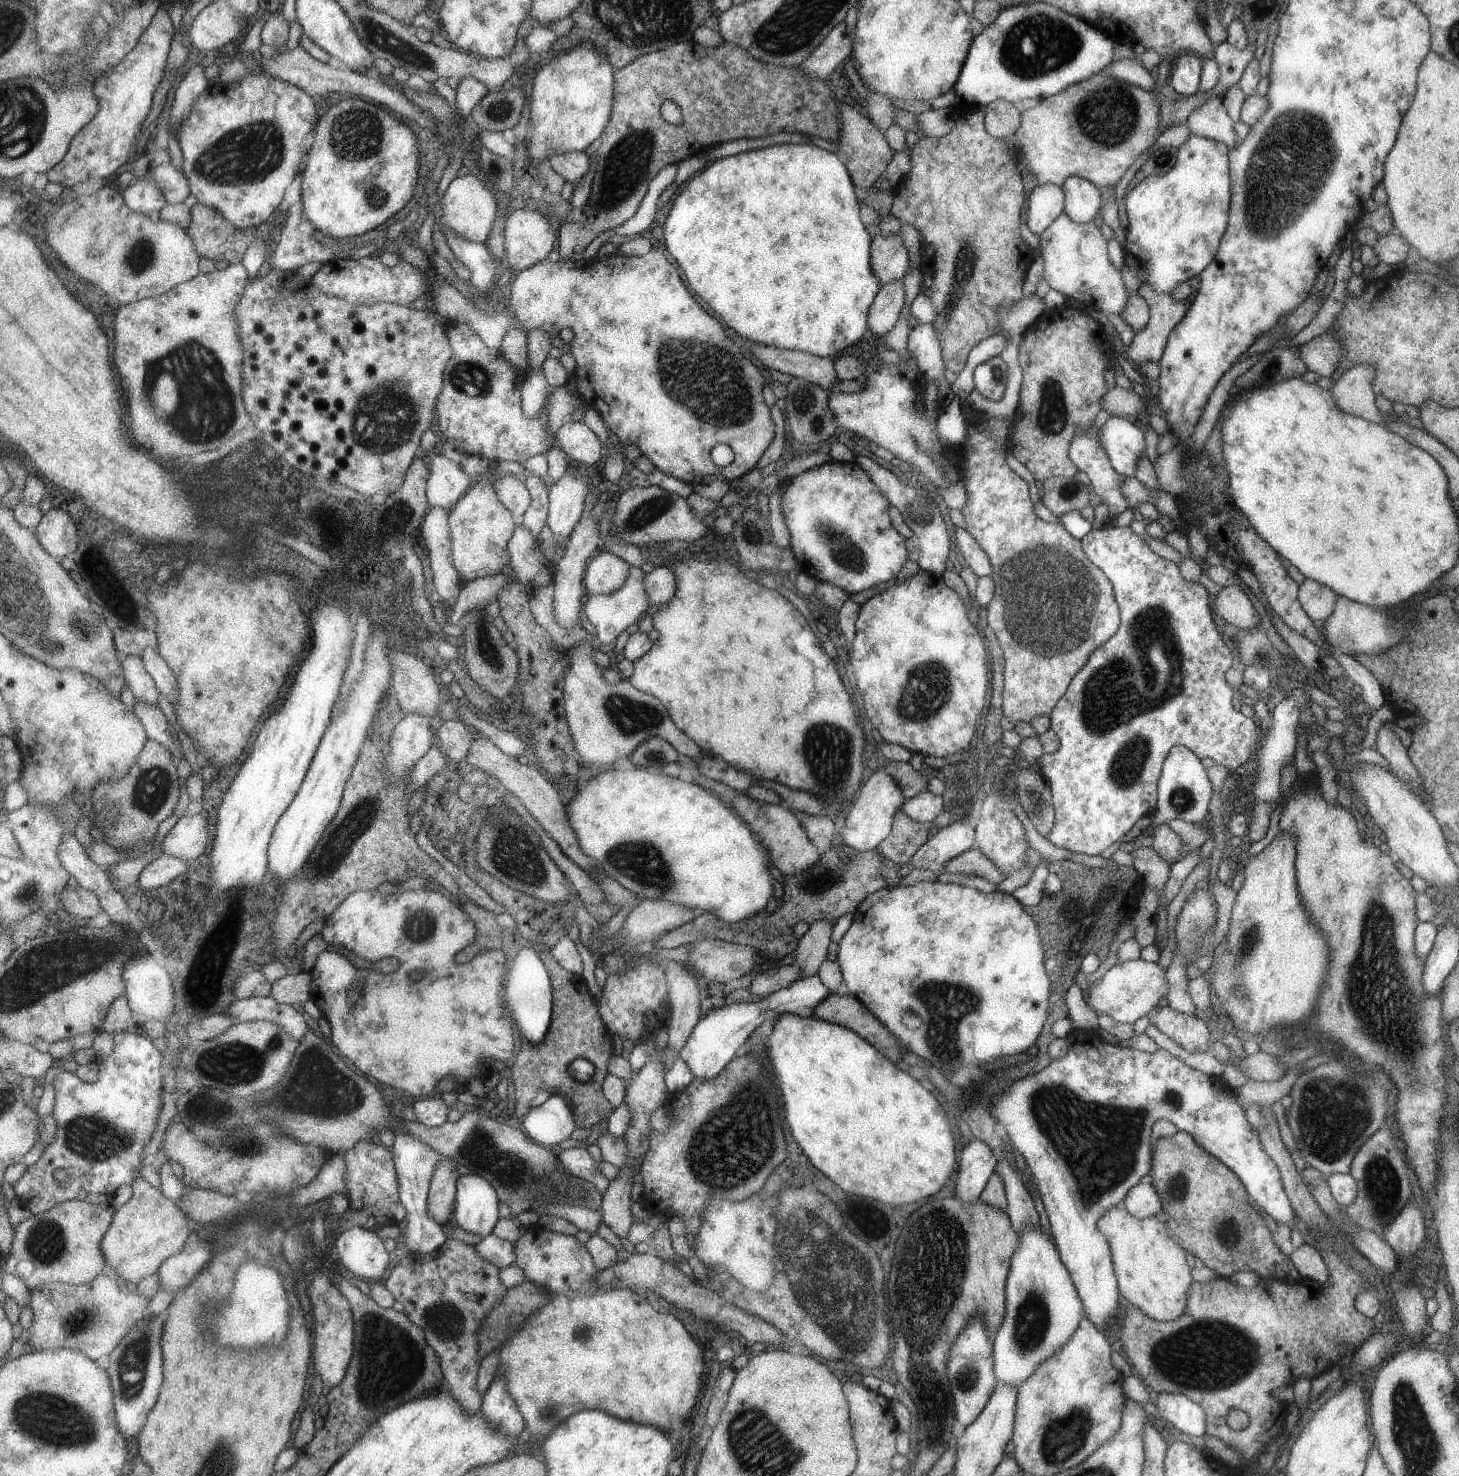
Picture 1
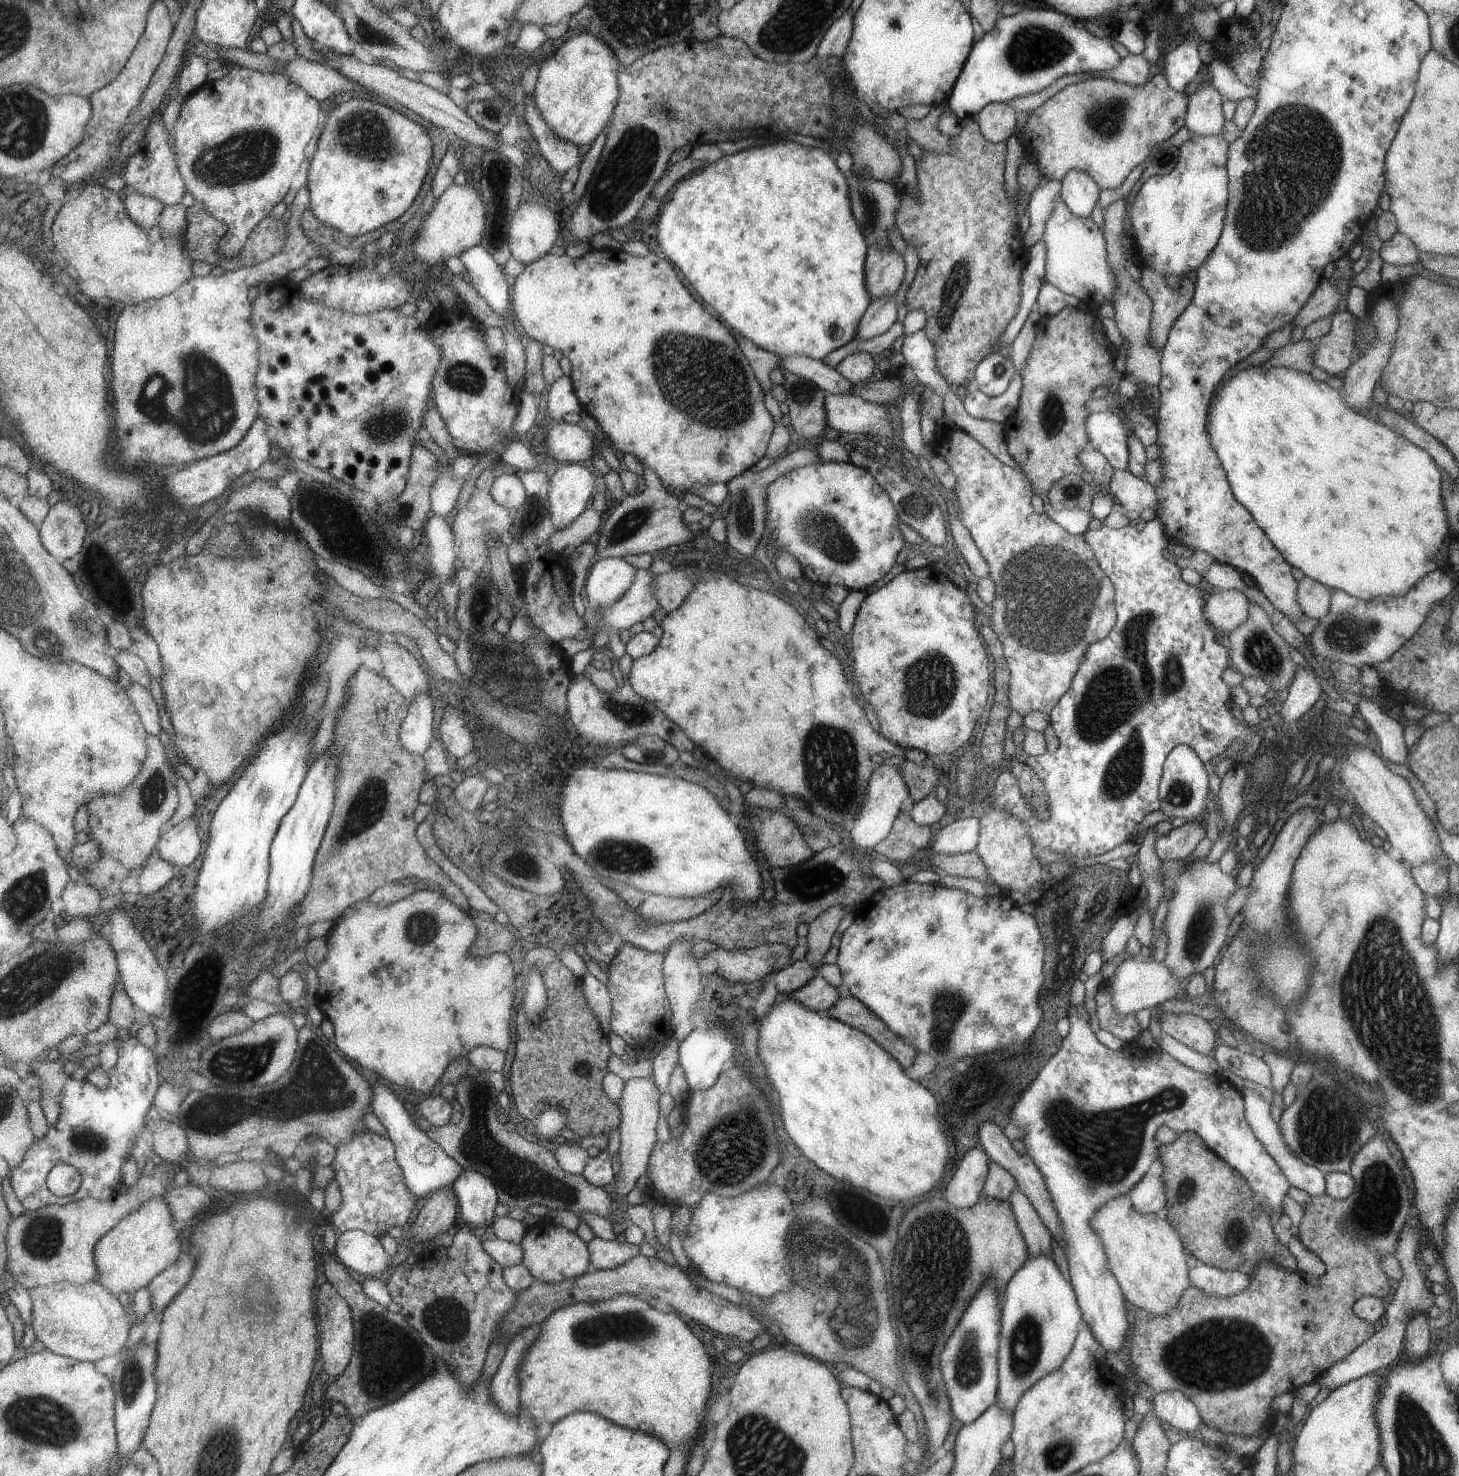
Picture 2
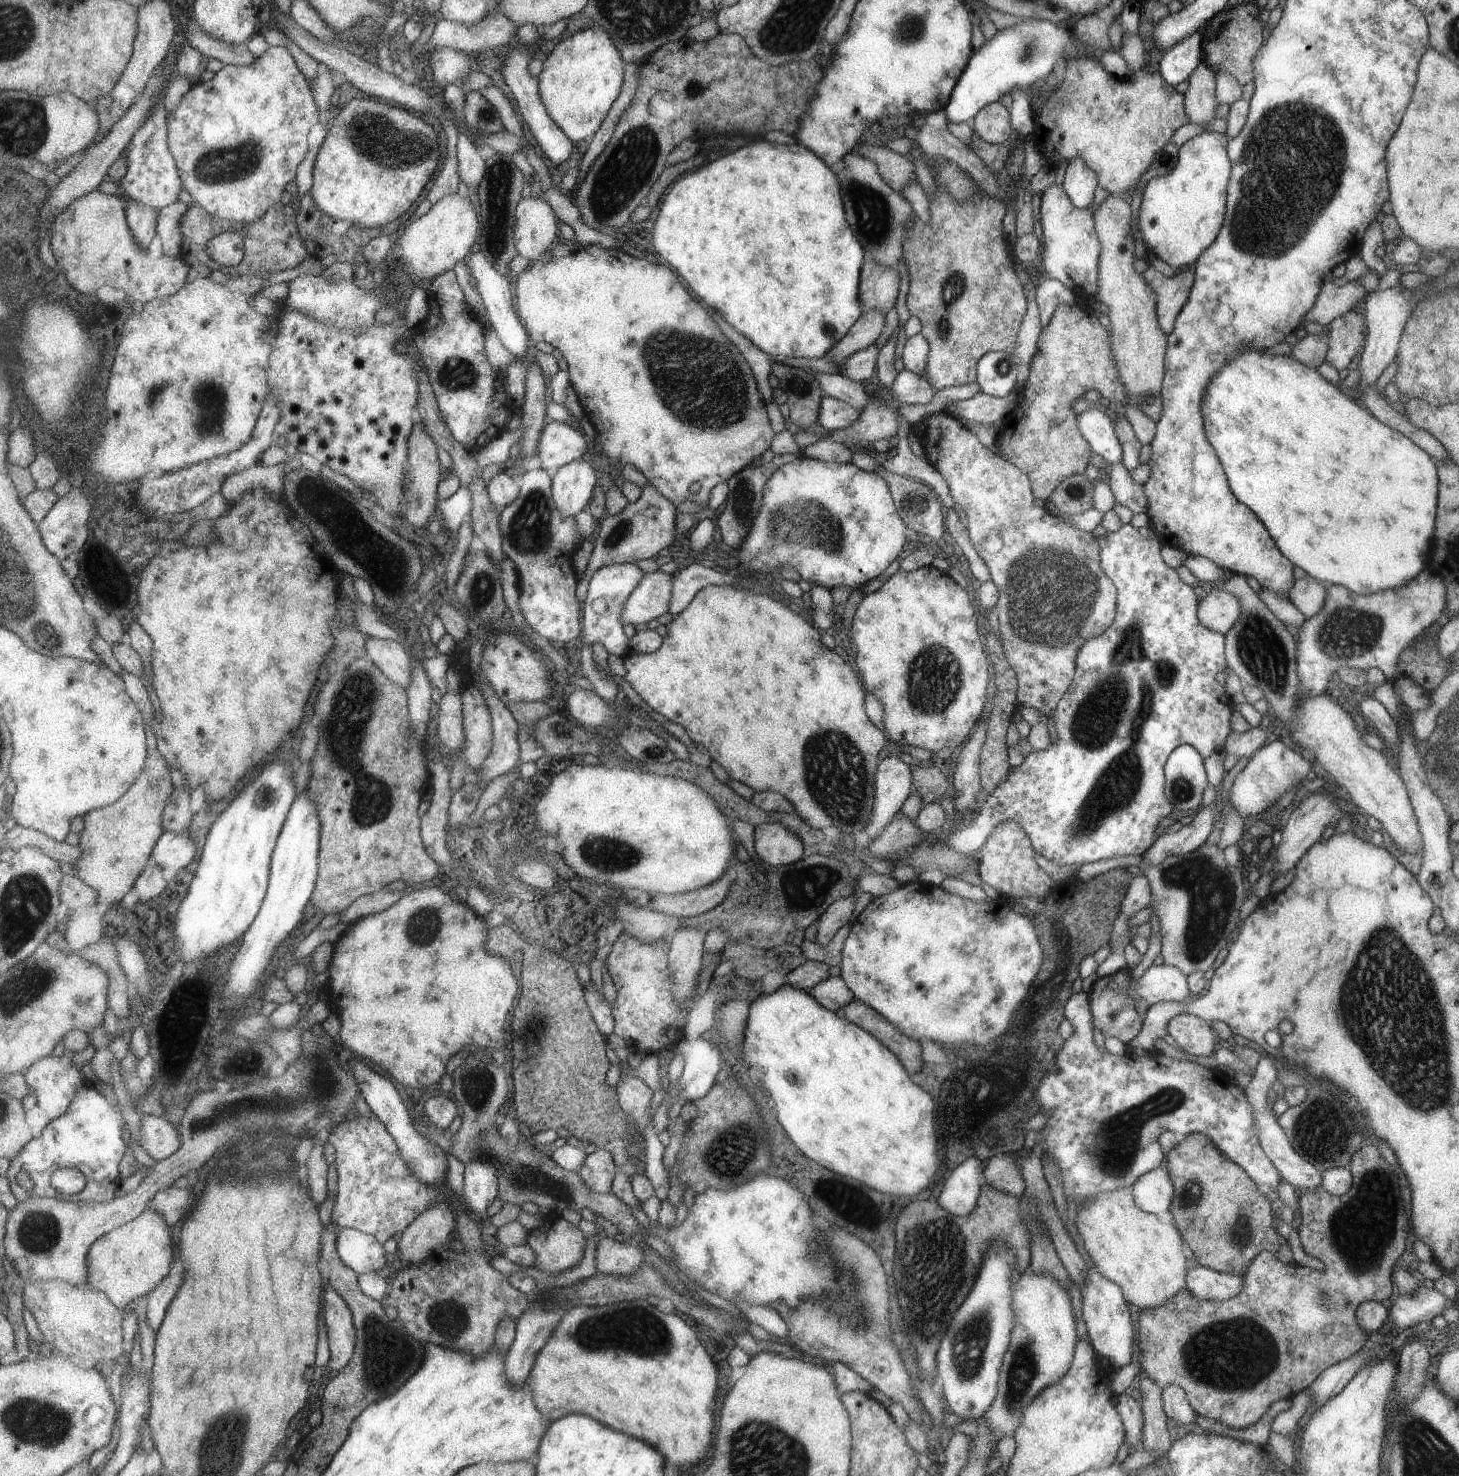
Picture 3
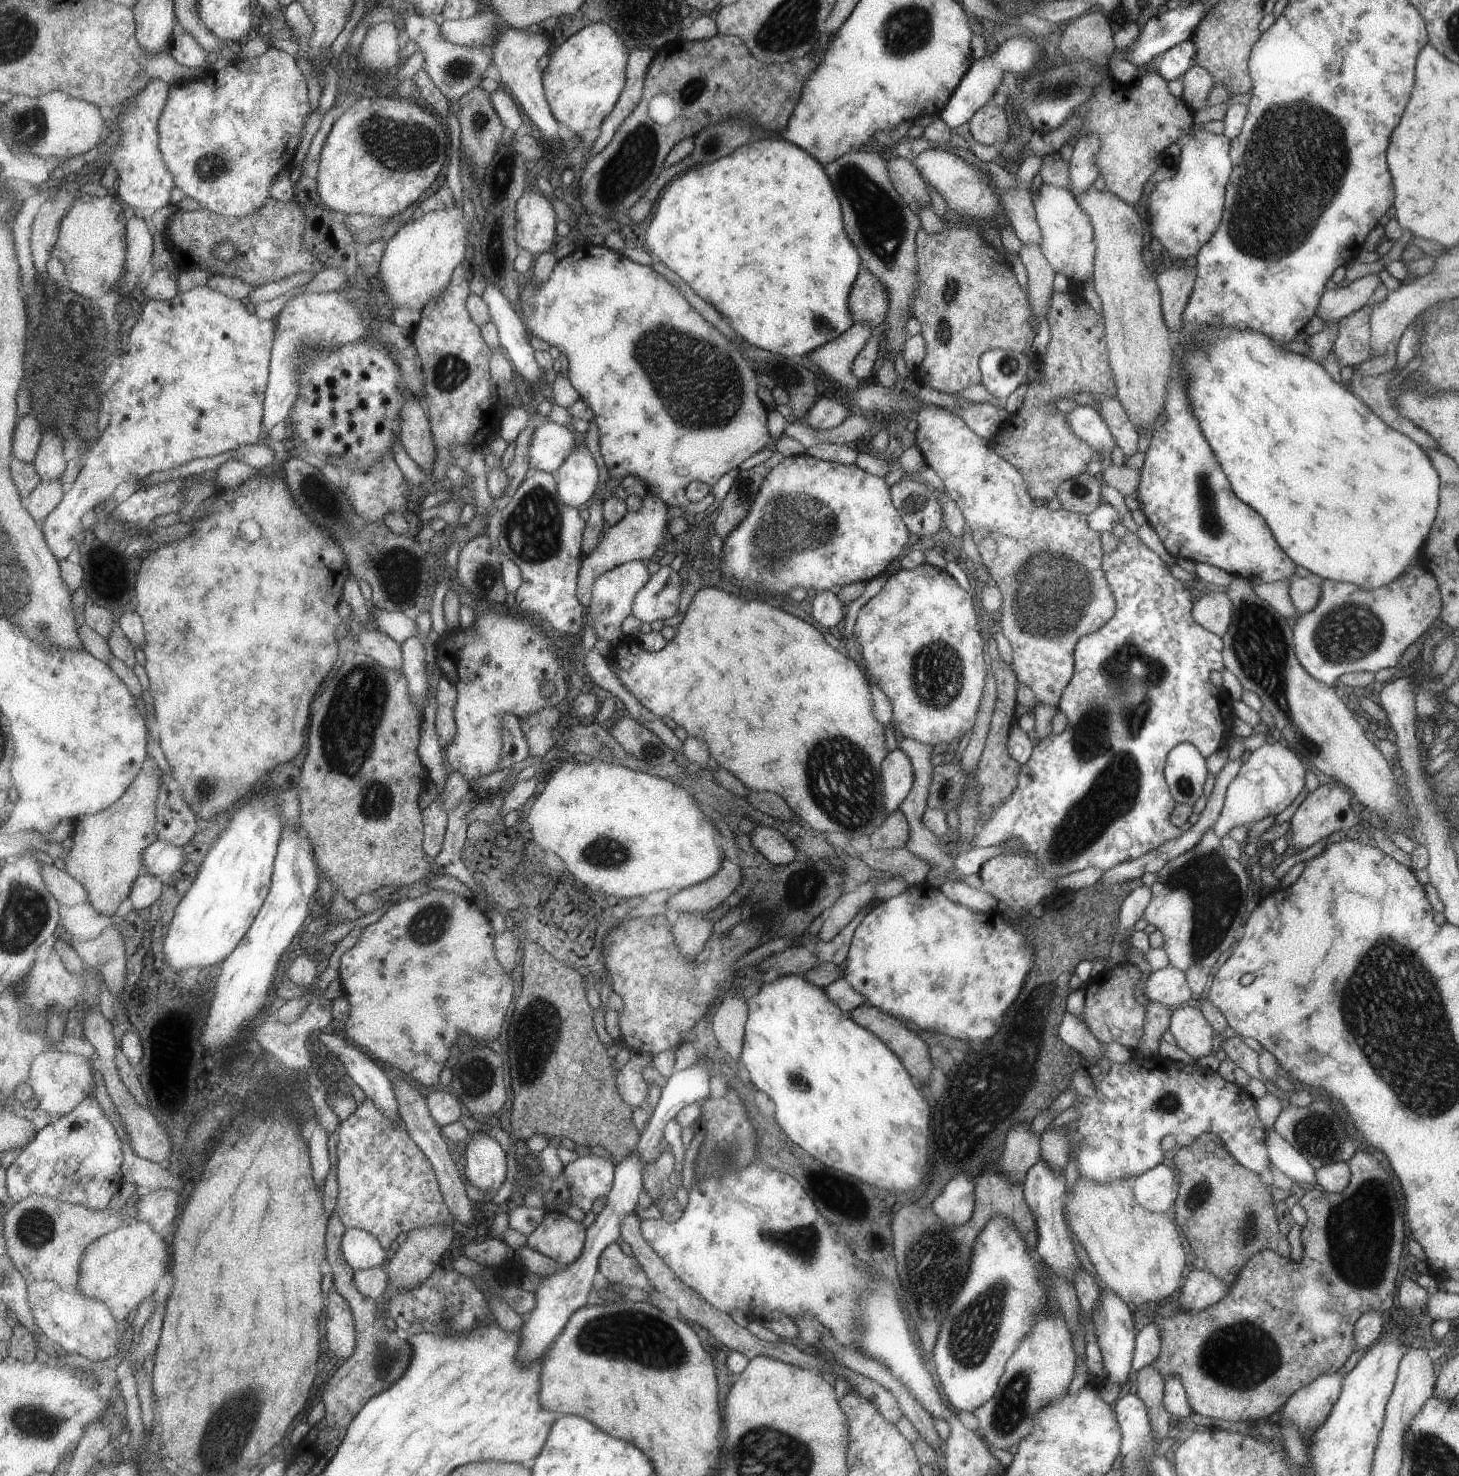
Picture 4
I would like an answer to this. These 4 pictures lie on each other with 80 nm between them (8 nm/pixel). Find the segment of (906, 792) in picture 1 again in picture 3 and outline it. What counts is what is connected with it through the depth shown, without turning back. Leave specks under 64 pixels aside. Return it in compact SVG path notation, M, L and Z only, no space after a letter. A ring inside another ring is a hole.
M934 764L928 768L911 766L911 791L917 791L922 802L939 803L949 788L945 766Z

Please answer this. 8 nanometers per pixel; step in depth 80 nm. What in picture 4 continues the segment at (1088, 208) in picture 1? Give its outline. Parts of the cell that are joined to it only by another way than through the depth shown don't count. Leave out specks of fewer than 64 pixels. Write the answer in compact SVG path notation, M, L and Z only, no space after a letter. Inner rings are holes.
M1095 133L1079 135L1072 144L1073 152L1068 161L1069 184L1067 190L1074 198L1091 188L1098 175L1097 165L1094 163L1100 147L1100 138Z

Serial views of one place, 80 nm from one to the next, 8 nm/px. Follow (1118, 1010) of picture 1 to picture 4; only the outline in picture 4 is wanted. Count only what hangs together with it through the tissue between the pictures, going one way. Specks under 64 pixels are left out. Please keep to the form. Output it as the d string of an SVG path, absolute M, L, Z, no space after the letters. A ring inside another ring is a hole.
M1169 964L1158 970L1151 970L1145 982L1145 996L1153 1003L1168 1007L1179 1007L1194 1001L1185 973Z

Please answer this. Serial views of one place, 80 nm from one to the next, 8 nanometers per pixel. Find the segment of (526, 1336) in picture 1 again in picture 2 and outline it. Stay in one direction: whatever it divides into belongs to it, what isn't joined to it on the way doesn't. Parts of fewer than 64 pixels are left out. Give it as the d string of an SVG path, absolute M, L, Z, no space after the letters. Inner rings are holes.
M548 1219L537 1222L528 1229L521 1246L524 1250L522 1262L533 1276L544 1283L560 1283L581 1276L592 1270L589 1242L585 1242L576 1231L549 1222ZM621 1295L615 1297L611 1301L601 1301L595 1303L575 1303L559 1310L556 1310L549 1318L546 1318L542 1324L542 1331L539 1338L533 1343L529 1349L528 1356L522 1362L520 1379L522 1382L522 1391L520 1394L520 1402L523 1409L531 1409L536 1423L550 1422L555 1424L571 1413L583 1411L588 1413L597 1413L603 1418L608 1418L615 1424L630 1428L634 1431L641 1431L657 1437L662 1443L669 1448L674 1449L675 1446L685 1446L691 1438L697 1436L701 1420L703 1420L703 1408L705 1408L705 1400L709 1394L709 1358L707 1352L703 1348L703 1344L691 1334L691 1330L677 1318L673 1313L659 1314L655 1312L651 1306L647 1306L646 1302L641 1302L634 1296Z

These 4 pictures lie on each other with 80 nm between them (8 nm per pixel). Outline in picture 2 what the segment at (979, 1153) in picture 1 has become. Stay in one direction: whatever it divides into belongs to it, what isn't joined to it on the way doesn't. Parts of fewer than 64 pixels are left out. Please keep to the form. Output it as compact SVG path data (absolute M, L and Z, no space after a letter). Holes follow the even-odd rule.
M981 1146L973 1147L968 1153L959 1156L945 1190L943 1200L958 1209L973 1206L982 1194L984 1180L991 1162Z

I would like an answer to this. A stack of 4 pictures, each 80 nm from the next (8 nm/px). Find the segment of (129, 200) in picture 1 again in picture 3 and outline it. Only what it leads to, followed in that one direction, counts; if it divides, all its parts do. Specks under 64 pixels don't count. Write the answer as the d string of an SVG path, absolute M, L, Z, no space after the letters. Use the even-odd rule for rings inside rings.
M131 201L128 212L128 223L135 233L138 244L147 251L149 244L155 240L157 219L160 211L145 206L142 202Z

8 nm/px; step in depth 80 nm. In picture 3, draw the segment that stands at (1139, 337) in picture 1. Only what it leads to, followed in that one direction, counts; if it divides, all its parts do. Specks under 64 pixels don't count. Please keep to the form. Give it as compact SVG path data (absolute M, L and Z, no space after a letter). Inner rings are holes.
M1149 265L1142 275L1153 292L1156 292L1156 319L1167 336L1173 330L1176 316L1188 300L1189 291L1195 282L1195 272L1185 267L1167 277Z

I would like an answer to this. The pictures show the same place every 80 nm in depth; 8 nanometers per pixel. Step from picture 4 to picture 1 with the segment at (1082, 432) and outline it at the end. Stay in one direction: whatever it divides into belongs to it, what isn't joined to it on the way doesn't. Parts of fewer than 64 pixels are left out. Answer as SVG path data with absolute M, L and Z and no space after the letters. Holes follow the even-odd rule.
M1115 415L1099 416L1096 436L1107 453L1112 467L1123 477L1133 477L1136 464L1144 454L1144 432L1139 424Z

